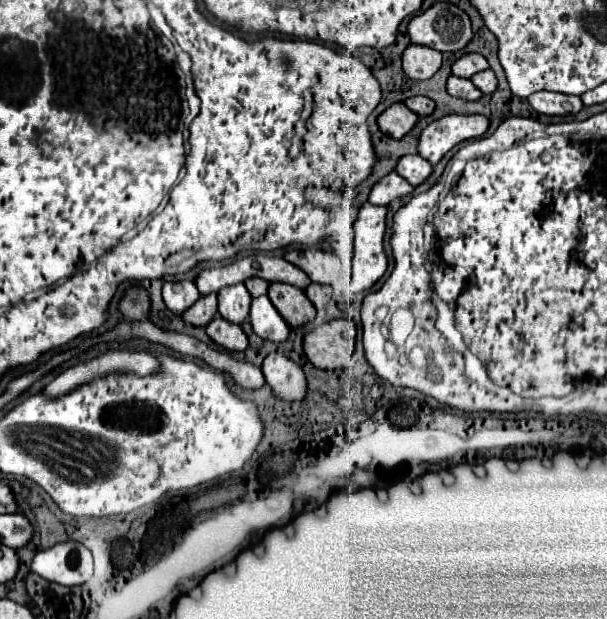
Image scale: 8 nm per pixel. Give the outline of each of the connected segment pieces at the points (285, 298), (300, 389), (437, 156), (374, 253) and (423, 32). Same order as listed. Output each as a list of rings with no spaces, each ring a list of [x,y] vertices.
[[[271,282],[267,294],[273,306],[291,326],[301,326],[315,318],[315,306],[297,286],[285,282]]]
[[[271,352],[263,360],[263,374],[273,392],[283,400],[303,400],[305,374],[297,362],[281,352]]]
[[[445,114],[433,120],[419,136],[419,156],[437,164],[445,152],[463,140],[481,138],[489,128],[483,114]]]
[[[365,202],[359,208],[355,222],[355,254],[353,254],[353,292],[369,290],[387,270],[383,252],[385,234],[385,206]]]
[[[435,2],[431,8],[423,10],[421,14],[415,14],[407,24],[407,32],[409,32],[409,38],[411,38],[413,44],[431,46],[431,48],[435,48],[439,52],[461,50],[473,38],[469,16],[451,2]]]

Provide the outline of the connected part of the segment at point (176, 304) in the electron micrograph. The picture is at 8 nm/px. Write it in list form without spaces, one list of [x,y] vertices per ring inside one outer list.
[[[177,280],[177,282],[165,282],[163,284],[163,300],[165,300],[165,306],[171,312],[181,314],[199,296],[201,294],[199,294],[199,290],[197,290],[193,280]]]

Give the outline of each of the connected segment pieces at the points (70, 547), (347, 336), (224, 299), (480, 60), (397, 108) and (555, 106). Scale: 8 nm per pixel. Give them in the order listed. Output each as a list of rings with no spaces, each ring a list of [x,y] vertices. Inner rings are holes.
[[[63,542],[63,544],[55,544],[49,550],[39,550],[31,562],[31,572],[49,582],[57,582],[61,586],[77,586],[77,584],[85,584],[93,576],[93,558],[85,546],[77,542]]]
[[[335,318],[313,328],[305,340],[303,348],[307,358],[321,370],[343,368],[345,362],[355,352],[357,328],[347,318]]]
[[[231,284],[219,292],[219,314],[235,324],[241,324],[249,316],[249,306],[251,294],[245,284]]]
[[[467,52],[467,54],[463,54],[463,56],[457,58],[457,60],[453,62],[453,66],[451,66],[453,74],[455,74],[455,76],[461,76],[461,78],[471,78],[475,72],[481,72],[481,70],[485,70],[485,68],[489,68],[489,64],[487,64],[487,60],[485,60],[481,54],[477,54],[477,52]]]
[[[403,102],[391,104],[377,118],[377,124],[379,124],[381,132],[387,134],[387,136],[391,136],[391,138],[405,136],[415,126],[415,122],[417,122],[417,114],[411,112]]]
[[[539,90],[539,92],[533,92],[527,100],[537,112],[549,114],[549,116],[577,114],[583,108],[583,102],[581,102],[579,96],[567,96],[567,94],[561,94],[561,92]]]

